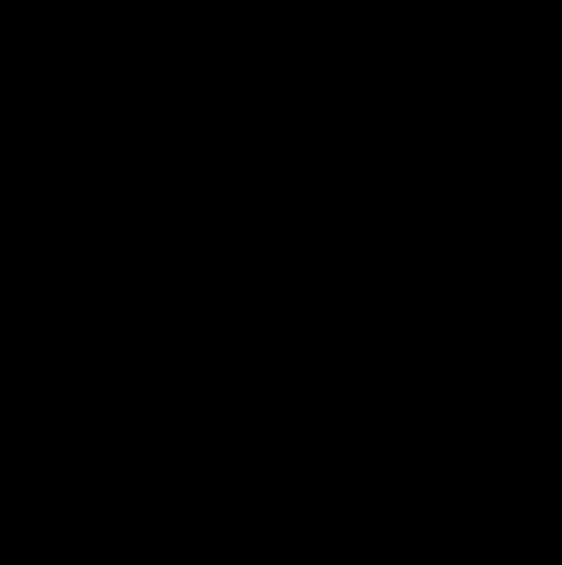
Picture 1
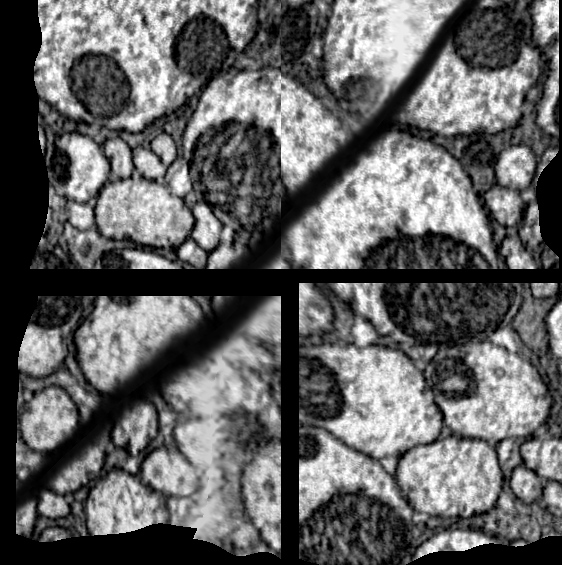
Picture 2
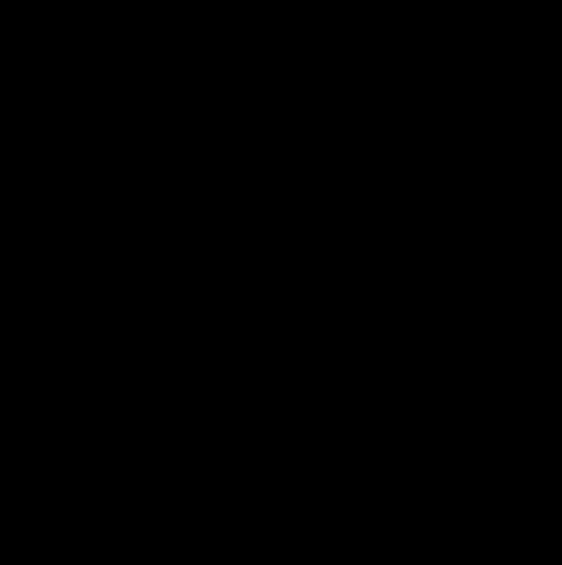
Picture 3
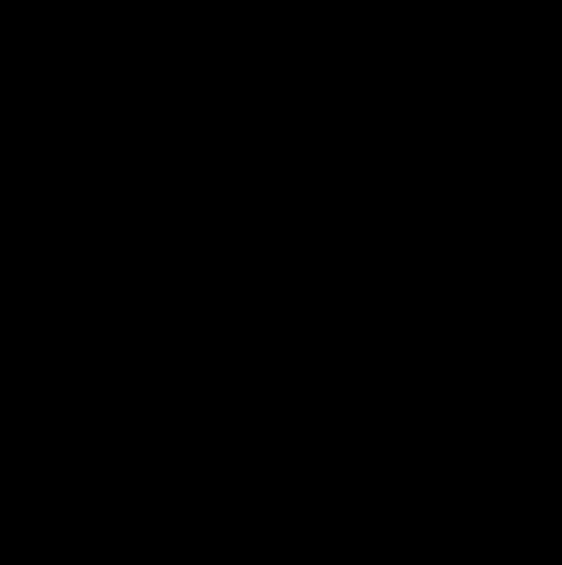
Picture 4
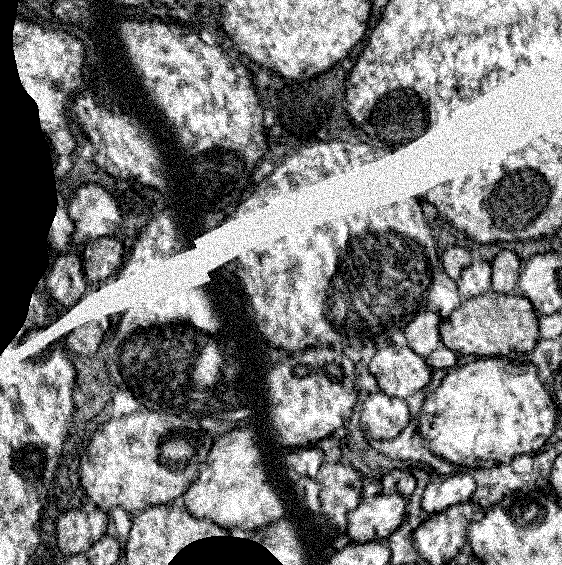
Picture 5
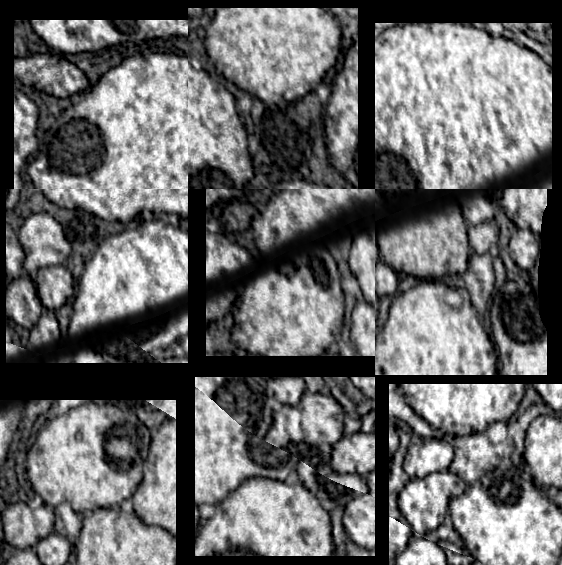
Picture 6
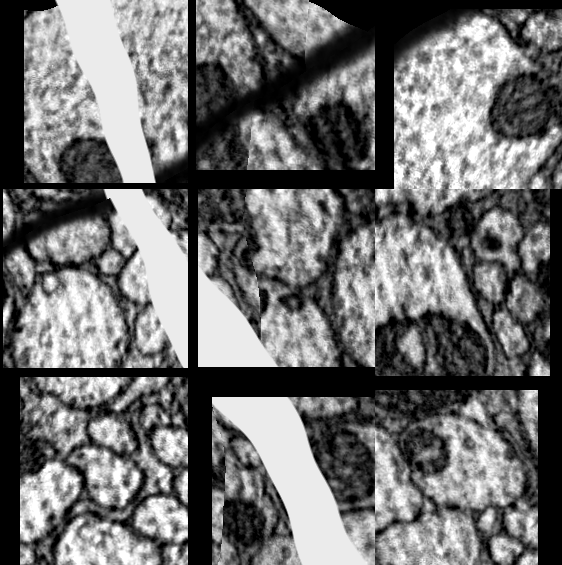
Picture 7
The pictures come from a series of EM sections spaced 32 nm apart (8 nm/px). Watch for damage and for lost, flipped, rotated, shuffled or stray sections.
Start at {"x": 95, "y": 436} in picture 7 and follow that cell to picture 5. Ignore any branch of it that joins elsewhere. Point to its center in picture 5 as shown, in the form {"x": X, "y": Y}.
{"x": 451, "y": 489}

